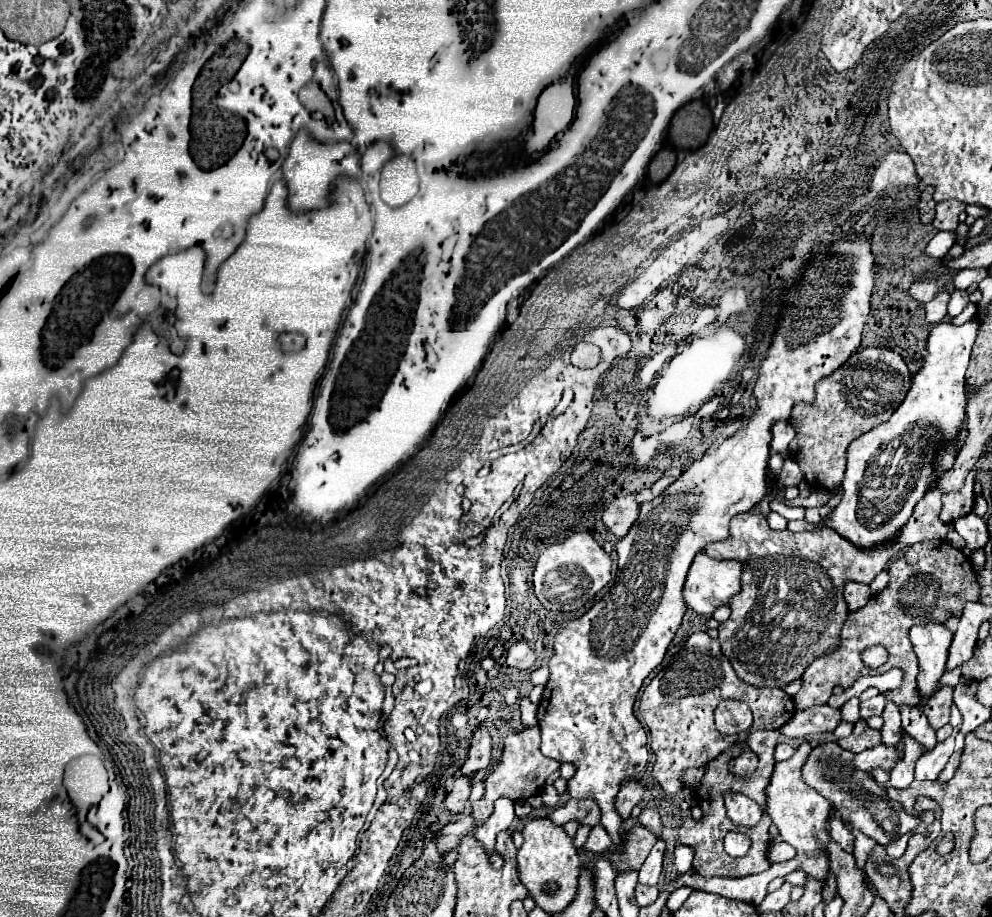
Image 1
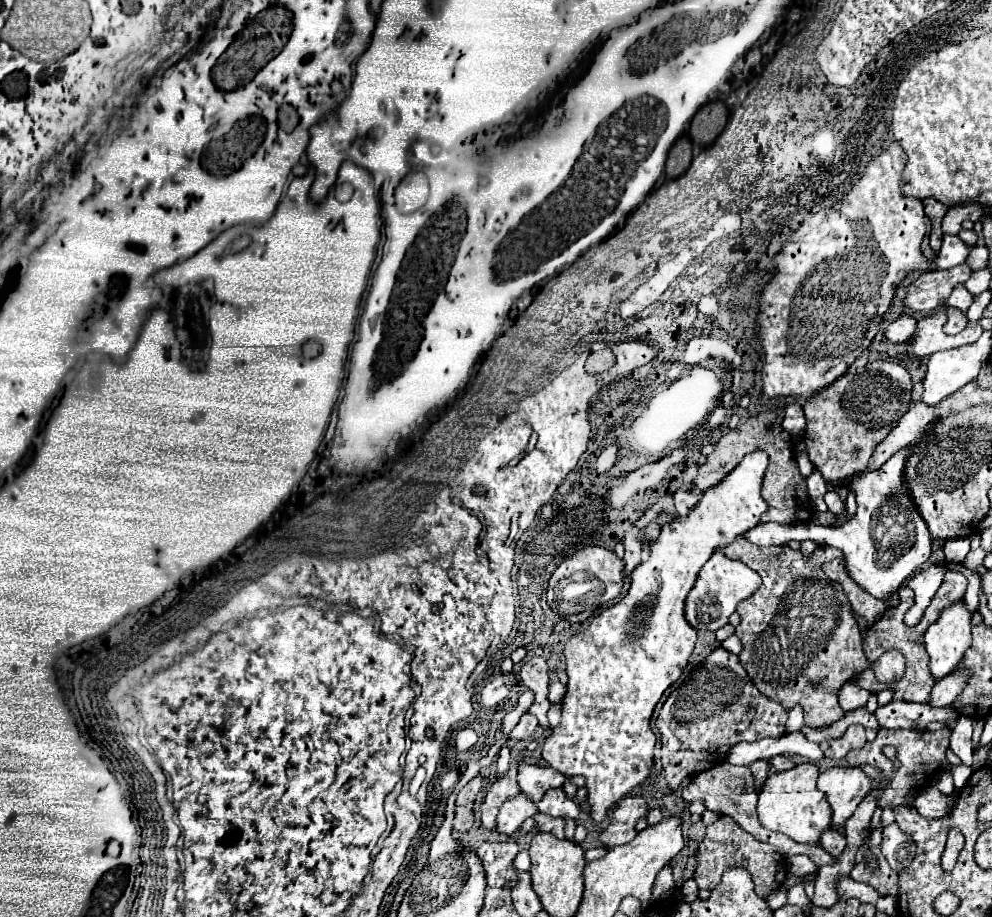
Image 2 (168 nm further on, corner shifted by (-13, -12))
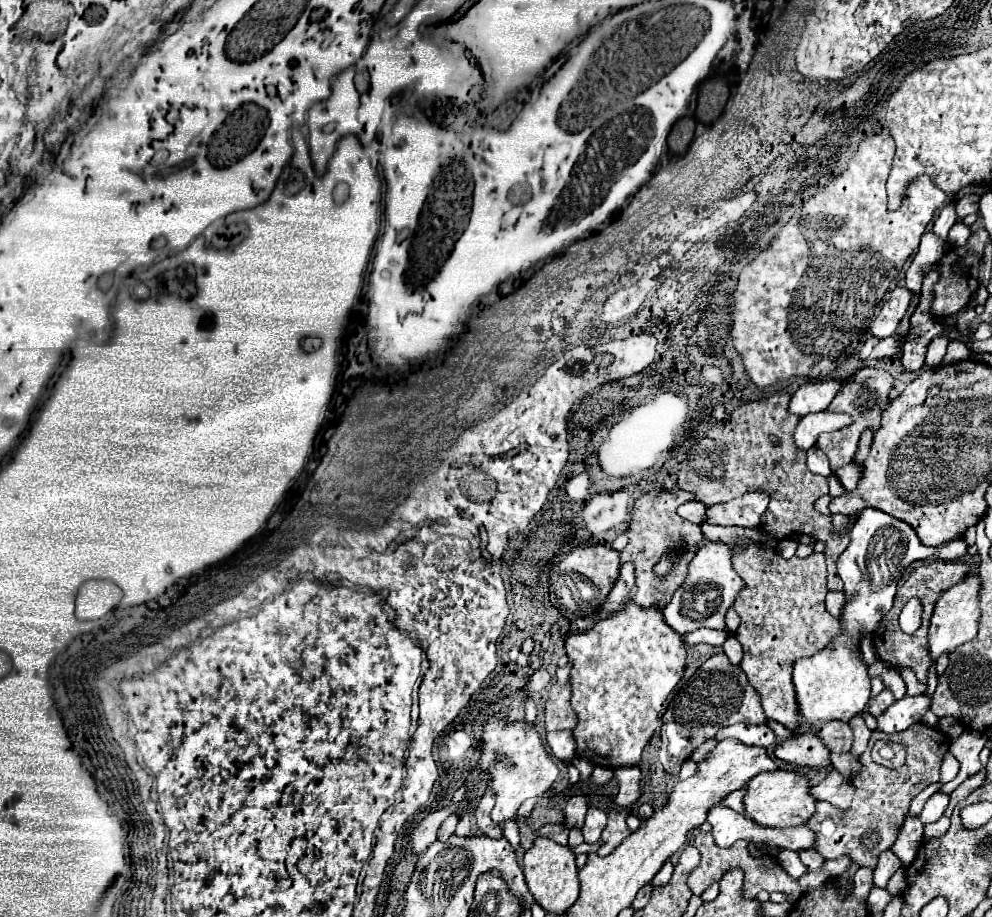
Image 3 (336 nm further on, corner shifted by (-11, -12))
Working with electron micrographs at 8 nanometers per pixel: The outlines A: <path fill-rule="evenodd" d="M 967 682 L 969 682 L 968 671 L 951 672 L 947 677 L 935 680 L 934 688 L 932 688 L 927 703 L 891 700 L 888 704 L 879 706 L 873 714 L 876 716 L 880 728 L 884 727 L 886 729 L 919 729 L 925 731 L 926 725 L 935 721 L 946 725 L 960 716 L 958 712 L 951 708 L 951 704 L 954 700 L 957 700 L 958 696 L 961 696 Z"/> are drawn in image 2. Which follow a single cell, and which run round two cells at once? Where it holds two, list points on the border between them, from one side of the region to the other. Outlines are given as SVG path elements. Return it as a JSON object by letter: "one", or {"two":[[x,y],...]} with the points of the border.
{"A":{"two":[[926,703],[937,707],[950,706]]}}

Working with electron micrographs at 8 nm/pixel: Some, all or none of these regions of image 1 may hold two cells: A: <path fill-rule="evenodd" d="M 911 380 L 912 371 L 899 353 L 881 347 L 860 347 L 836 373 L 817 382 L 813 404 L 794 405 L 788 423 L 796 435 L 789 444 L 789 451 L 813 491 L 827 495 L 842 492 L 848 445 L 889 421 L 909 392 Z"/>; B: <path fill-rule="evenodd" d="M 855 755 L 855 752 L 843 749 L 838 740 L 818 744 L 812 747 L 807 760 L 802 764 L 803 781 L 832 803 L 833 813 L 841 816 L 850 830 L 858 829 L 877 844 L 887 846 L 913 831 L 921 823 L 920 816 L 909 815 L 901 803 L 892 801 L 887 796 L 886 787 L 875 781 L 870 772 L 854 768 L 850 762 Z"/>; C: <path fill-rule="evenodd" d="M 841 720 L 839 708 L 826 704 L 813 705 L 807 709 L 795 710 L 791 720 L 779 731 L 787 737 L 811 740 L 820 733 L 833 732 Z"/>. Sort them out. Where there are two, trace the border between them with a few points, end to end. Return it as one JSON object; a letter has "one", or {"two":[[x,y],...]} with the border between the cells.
{"A":"one","B":"one","C":"one"}

